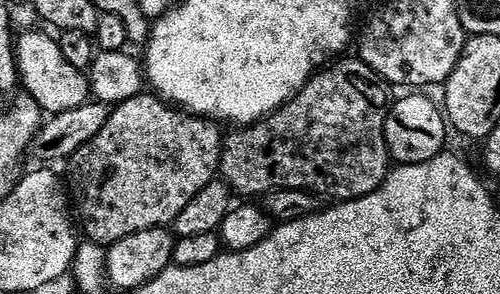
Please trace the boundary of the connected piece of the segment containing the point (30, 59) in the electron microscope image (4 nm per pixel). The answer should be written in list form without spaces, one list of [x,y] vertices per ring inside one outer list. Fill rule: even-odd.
[[[27,32],[17,40],[17,63],[22,87],[32,101],[47,114],[76,110],[88,103],[91,85],[88,77],[78,67],[66,60],[60,41],[47,32]],[[83,75],[83,76],[82,76]]]

